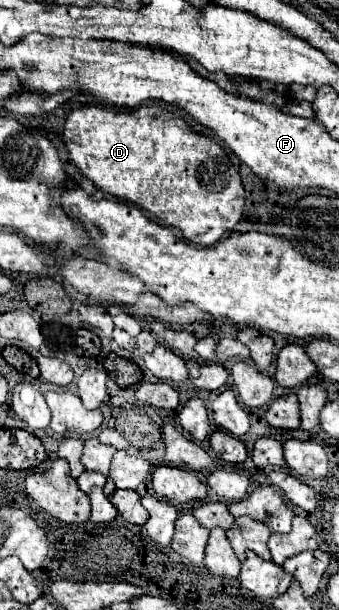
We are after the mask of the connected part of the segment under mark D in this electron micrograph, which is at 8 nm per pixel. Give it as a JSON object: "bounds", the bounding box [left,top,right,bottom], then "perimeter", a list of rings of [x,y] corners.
{"bounds":[64,105,244,245],"perimeter":[[[140,105],[136,109],[80,107],[66,115],[64,145],[72,163],[104,193],[126,199],[152,213],[168,227],[176,227],[196,245],[212,245],[226,237],[240,221],[244,207],[244,187],[238,169],[230,163],[224,149],[210,137],[194,133],[186,121],[160,105]]]}

